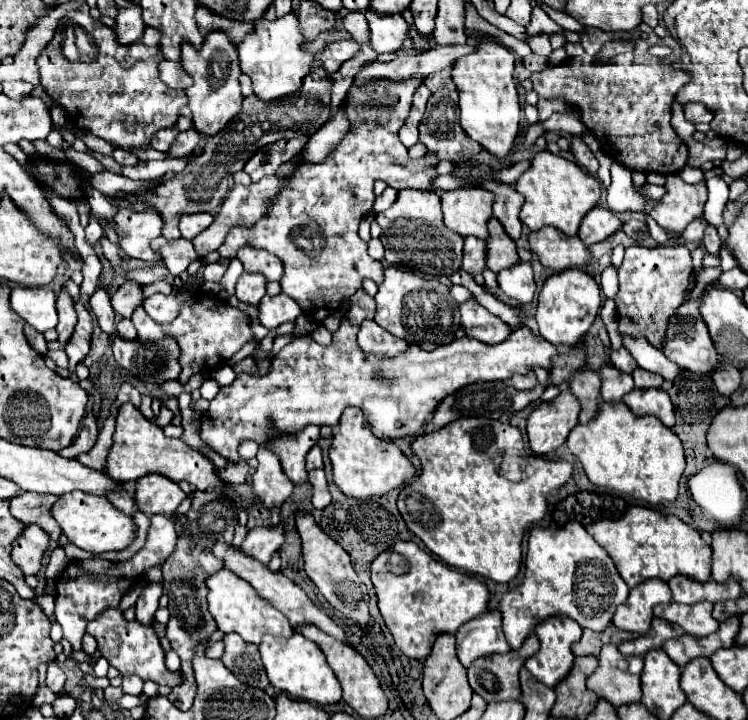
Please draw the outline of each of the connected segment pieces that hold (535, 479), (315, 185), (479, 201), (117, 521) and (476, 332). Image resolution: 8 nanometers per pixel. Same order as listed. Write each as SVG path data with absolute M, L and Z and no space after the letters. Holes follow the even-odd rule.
M484 418L454 420L452 424L446 424L432 434L418 436L412 442L412 450L420 456L424 472L400 492L398 510L408 530L414 532L442 562L494 582L510 582L518 574L526 528L544 518L546 496L558 486L564 486L572 474L570 462L550 462L526 454L524 446L520 446L522 442L518 428Z
M414 76L402 84L376 82L362 90L352 88L346 100L352 128L336 146L336 152L332 152L324 164L308 164L308 168L296 176L296 184L288 184L280 200L272 204L266 218L248 228L248 232L234 228L218 248L218 254L222 258L234 258L242 246L254 246L276 254L284 266L280 278L282 292L292 296L304 314L316 322L322 322L328 314L338 310L340 304L362 286L364 278L372 278L380 284L384 266L370 258L368 244L358 236L358 224L374 204L374 182L384 180L396 190L426 190L436 178L430 166L434 166L438 158L424 156L412 160L398 138L398 130L412 106L412 94L420 84L422 80ZM382 96L390 98L390 104L378 102Z
M458 188L442 192L444 224L462 234L488 238L488 218L492 216L494 194L484 188Z
M70 492L58 498L54 506L50 508L50 514L60 524L62 534L76 544L78 548L90 552L90 554L104 554L110 550L122 550L126 548L134 538L134 522L132 518L124 516L120 510L112 508L108 500L96 500L94 496L88 496L84 492Z
M466 300L458 308L460 308L460 324L468 338L476 338L484 344L498 344L504 342L512 332L512 328L508 328L502 320L492 316L476 300Z

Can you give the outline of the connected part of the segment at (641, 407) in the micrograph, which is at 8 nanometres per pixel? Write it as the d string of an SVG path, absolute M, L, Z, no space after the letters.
M634 388L632 392L628 392L628 396L624 396L622 402L628 404L628 408L636 416L656 416L668 428L674 428L674 424L676 424L674 406L670 402L670 396L664 390L658 390L658 388L648 388L648 390L640 388L638 390L638 388Z

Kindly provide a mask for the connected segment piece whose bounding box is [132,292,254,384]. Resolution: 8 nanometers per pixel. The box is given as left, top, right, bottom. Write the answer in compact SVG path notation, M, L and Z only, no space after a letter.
M198 292L192 300L188 300L188 304L184 304L184 308L180 310L180 316L174 322L170 322L170 324L154 322L144 312L142 306L138 306L134 310L132 322L134 322L136 330L138 330L138 340L140 342L162 340L164 336L172 336L178 342L180 366L182 366L182 372L178 376L180 384L186 384L192 374L208 372L208 370L212 370L216 366L222 366L246 342L254 340L254 334L252 334L252 328L250 328L250 318L248 318L246 312L242 312L240 308L228 306L226 300L220 298L220 296L202 294L202 292Z

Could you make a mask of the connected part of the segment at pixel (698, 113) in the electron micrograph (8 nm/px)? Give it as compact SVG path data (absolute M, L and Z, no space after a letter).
M688 102L684 104L684 114L686 114L686 120L696 124L696 122L710 122L712 120L712 114L708 114L708 108L700 102Z

